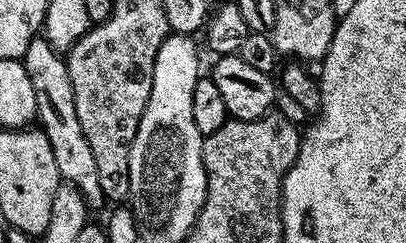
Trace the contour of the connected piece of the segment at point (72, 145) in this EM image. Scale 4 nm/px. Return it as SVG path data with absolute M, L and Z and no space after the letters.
M35 38L21 61L28 70L28 78L32 78L32 90L36 90L36 120L48 142L52 142L56 170L60 170L63 181L76 186L87 205L96 210L104 204L100 174L96 167L96 157L88 147L88 138L84 138L84 129L80 127L80 118L76 118L76 98L72 94L72 78L68 78L68 66L63 53L57 52L45 38Z

